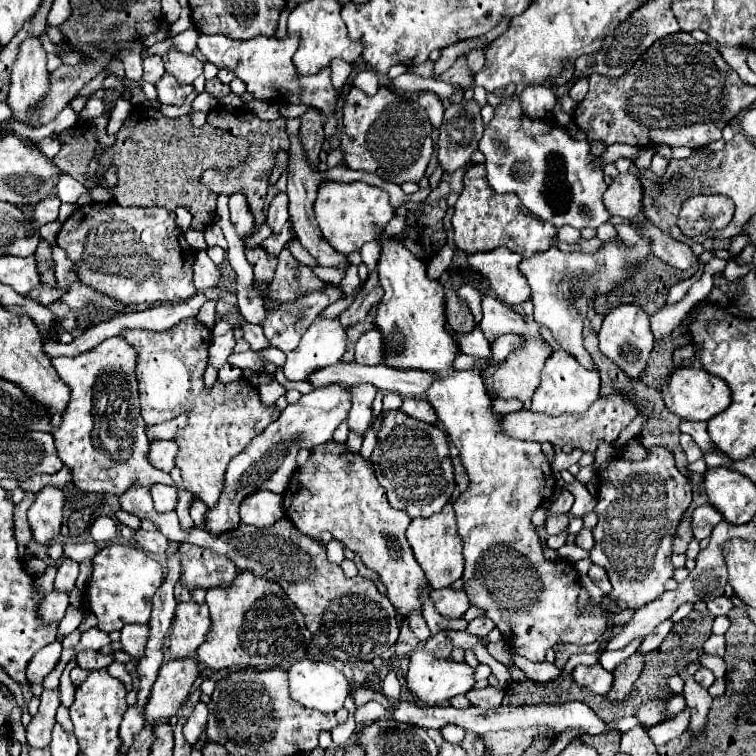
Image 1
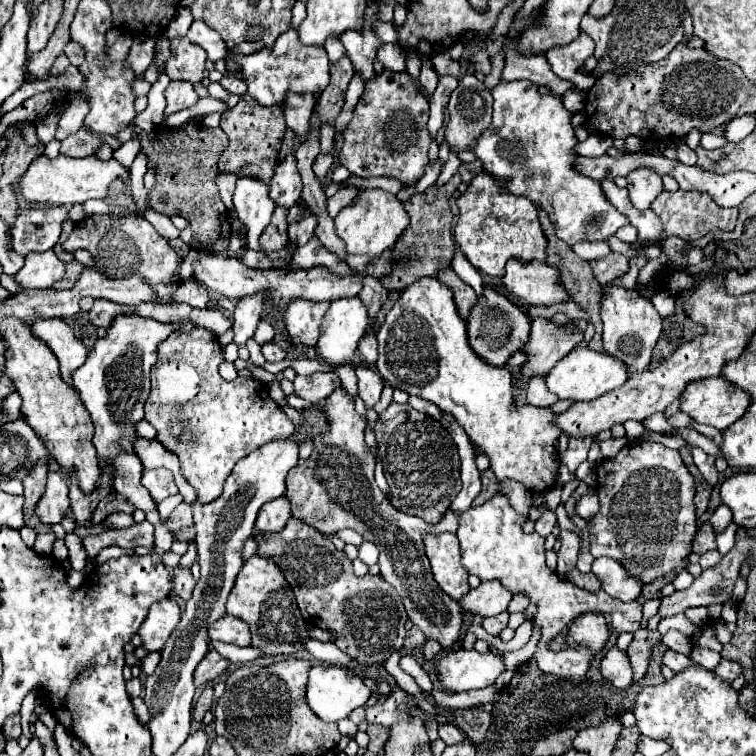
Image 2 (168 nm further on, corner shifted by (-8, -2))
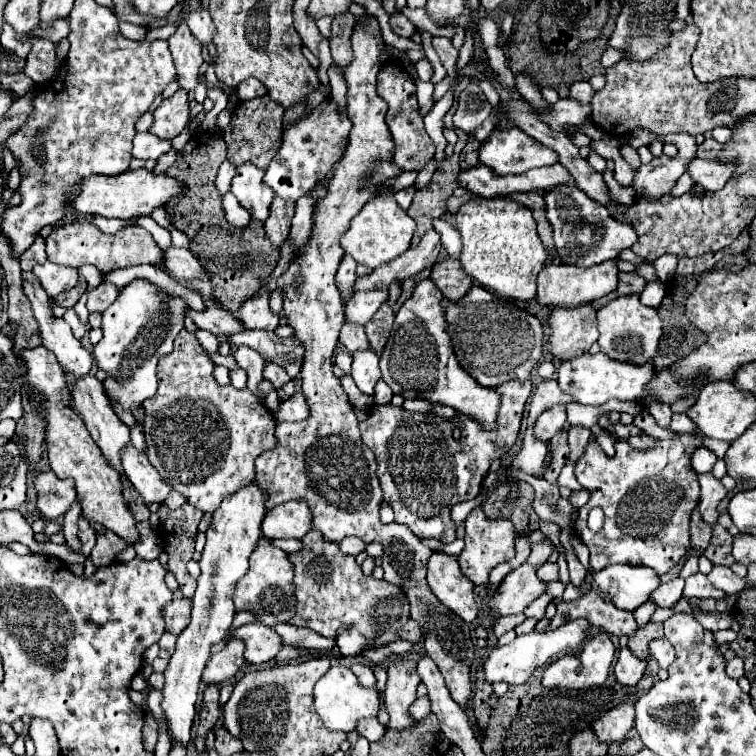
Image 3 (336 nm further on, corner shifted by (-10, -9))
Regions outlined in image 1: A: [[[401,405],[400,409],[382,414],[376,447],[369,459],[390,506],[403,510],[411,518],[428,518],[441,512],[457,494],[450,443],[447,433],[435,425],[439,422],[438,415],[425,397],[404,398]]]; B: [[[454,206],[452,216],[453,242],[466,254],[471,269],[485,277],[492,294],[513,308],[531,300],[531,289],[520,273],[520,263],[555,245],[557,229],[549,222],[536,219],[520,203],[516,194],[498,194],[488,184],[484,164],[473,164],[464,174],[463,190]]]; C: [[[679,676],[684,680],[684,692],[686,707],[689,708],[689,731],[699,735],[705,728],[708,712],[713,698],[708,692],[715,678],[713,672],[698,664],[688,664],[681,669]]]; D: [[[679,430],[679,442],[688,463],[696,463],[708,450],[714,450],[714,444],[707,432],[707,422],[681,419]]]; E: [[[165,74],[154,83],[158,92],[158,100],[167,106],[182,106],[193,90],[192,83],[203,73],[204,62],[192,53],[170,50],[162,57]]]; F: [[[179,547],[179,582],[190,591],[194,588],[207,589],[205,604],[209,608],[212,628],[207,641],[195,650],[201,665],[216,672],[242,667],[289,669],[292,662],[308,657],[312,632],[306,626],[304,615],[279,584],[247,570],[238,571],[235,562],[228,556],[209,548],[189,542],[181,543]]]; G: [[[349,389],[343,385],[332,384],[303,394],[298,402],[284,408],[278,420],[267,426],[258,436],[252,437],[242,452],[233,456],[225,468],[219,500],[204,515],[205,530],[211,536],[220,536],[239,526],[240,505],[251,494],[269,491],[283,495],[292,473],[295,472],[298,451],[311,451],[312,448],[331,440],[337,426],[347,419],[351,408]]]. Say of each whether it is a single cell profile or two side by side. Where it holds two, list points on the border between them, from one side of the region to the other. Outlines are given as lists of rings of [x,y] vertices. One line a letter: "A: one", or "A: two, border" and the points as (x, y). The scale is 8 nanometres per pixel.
A: two, border (399, 409), (417, 418), (434, 425)
B: two, border (466, 255), (505, 246), (523, 258)
C: two, border (700, 666), (694, 673), (694, 678), (707, 689)
D: two, border (681, 433), (688, 434), (704, 453)
E: two, border (165, 73), (170, 73), (180, 81), (191, 85)
F: two, border (239, 571), (229, 583), (212, 586), (207, 589)
G: one

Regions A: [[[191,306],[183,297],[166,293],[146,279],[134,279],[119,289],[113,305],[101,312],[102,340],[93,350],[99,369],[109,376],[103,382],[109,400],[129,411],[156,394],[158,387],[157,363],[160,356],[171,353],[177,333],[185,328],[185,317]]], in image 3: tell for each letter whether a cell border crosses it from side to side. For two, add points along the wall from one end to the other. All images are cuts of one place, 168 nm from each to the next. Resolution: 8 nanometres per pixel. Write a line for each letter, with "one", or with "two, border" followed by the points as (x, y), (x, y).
A: one

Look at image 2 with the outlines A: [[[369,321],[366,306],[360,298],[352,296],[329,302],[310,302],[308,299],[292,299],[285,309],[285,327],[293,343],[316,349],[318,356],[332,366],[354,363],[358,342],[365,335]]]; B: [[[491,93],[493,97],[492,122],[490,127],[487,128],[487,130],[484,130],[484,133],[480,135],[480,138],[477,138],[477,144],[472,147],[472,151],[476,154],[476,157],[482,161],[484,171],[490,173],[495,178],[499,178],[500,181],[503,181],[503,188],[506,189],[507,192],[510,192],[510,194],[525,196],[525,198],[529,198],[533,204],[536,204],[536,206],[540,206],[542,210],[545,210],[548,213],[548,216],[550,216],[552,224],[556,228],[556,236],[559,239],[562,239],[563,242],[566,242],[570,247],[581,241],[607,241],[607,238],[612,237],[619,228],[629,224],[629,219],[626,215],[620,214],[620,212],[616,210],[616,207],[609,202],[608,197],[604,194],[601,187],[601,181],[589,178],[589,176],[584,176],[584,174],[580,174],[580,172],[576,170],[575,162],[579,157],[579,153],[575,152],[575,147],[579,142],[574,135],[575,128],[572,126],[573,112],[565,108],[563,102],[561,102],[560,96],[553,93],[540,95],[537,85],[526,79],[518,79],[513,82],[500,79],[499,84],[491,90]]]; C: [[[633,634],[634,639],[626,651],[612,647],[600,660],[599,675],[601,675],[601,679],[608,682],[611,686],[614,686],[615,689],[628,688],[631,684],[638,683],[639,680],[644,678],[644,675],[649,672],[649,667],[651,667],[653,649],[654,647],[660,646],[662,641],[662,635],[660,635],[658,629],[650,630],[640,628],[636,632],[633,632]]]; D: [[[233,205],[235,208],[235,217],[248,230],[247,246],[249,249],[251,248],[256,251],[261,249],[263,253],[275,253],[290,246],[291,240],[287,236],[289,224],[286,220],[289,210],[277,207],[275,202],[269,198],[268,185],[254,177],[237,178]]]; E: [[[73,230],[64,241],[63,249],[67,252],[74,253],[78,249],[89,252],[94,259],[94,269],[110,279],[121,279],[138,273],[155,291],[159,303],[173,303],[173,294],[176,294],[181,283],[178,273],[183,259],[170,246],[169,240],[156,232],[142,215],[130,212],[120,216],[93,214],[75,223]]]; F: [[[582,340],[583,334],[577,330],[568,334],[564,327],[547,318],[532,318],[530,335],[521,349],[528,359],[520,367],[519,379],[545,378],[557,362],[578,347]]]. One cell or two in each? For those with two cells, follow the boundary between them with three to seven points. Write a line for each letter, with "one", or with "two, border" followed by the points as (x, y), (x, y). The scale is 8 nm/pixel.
A: two, border (330, 303), (318, 326), (319, 336), (314, 346)
B: one
C: two, border (626, 651), (625, 653), (632, 671), (632, 683)
D: two, border (277, 207), (271, 213), (269, 222), (259, 234), (259, 248)
E: one
F: one

